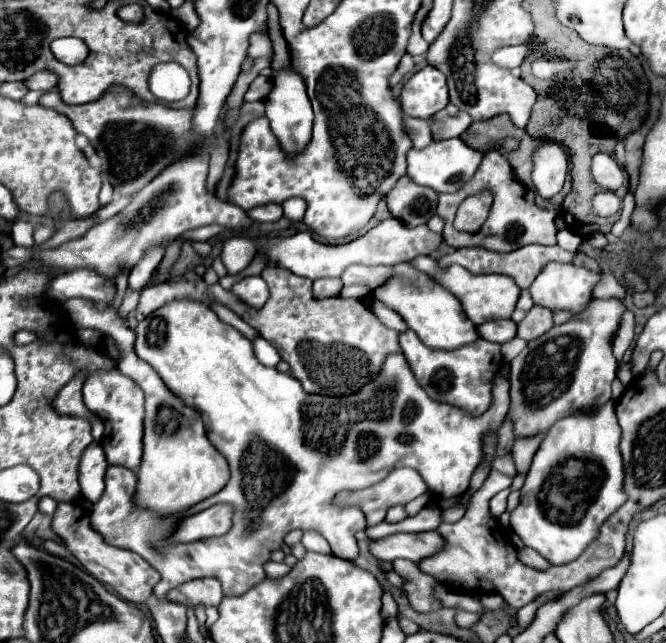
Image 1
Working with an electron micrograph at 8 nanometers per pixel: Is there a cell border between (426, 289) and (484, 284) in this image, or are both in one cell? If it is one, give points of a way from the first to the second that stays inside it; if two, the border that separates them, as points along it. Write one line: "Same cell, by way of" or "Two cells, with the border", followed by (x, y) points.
Two cells, with the border (410, 262), (414, 268), (429, 274), (436, 282), (444, 285), (453, 293), (461, 302), (468, 320), (471, 320), (477, 326)

